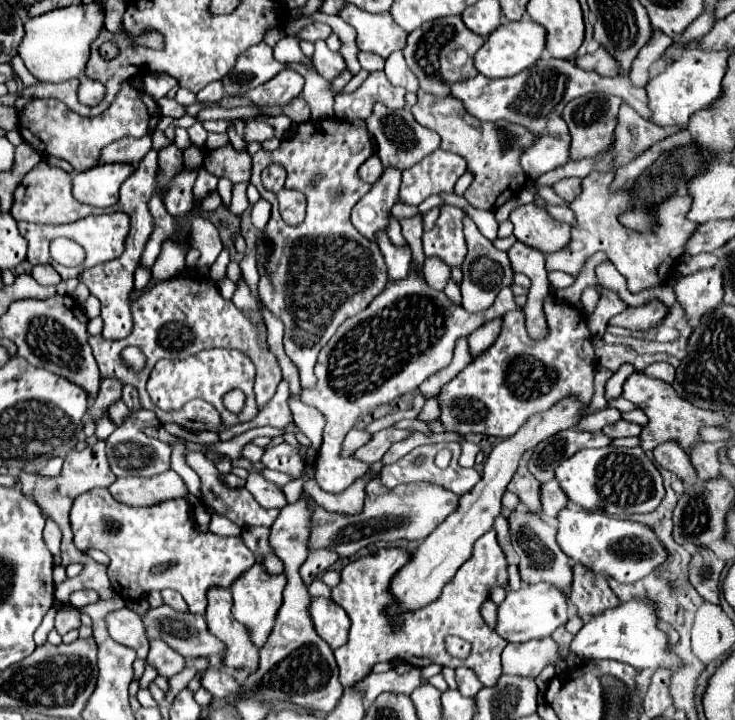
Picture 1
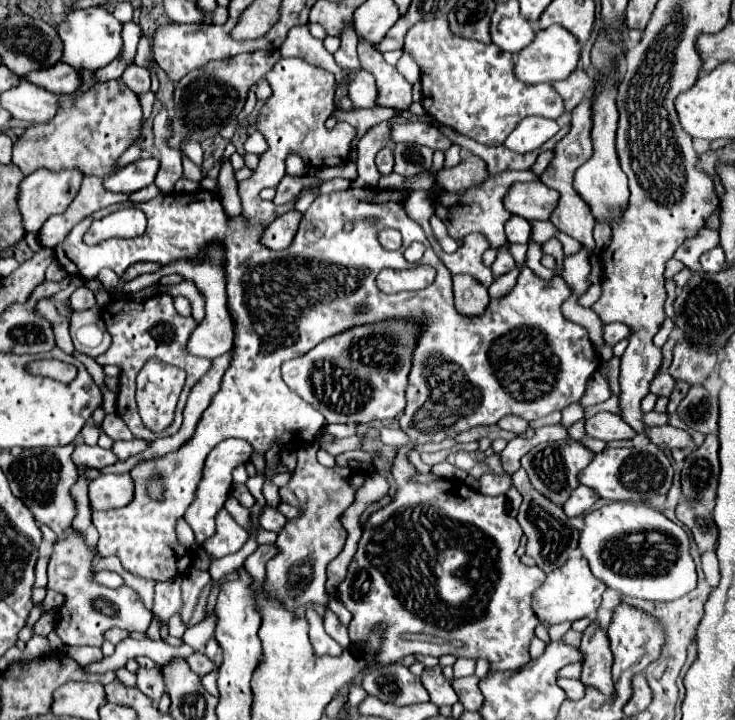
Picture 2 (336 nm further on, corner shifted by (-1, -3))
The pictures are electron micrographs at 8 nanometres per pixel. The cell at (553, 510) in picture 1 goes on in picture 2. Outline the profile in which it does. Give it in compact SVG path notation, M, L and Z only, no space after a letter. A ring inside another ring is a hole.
M579 486L571 494L571 498L567 500L567 506L563 506L563 510L567 512L567 516L583 516L583 514L587 514L591 510L591 506L597 500L599 500L599 494L593 488Z

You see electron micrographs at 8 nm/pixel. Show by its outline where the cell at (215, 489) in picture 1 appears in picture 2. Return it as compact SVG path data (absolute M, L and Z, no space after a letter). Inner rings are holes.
M227 510L219 512L217 516L217 532L215 536L207 538L201 548L211 556L211 558L223 558L227 554L237 552L239 548L247 542L249 534L245 528L241 528Z

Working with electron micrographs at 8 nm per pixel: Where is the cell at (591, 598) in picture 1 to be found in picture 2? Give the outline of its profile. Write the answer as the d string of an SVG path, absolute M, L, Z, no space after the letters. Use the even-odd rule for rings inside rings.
M591 622L583 632L581 652L585 658L581 682L597 688L605 696L611 696L615 692L615 684L611 680L613 654L609 650L607 634L597 626L597 622Z

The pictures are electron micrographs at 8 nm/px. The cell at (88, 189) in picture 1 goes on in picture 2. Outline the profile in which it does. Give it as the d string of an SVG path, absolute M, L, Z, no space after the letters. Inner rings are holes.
M157 158L135 160L131 164L127 164L125 168L117 170L111 178L107 178L105 188L111 190L111 192L131 194L135 190L141 190L141 188L153 184L157 170L159 170L159 160Z

